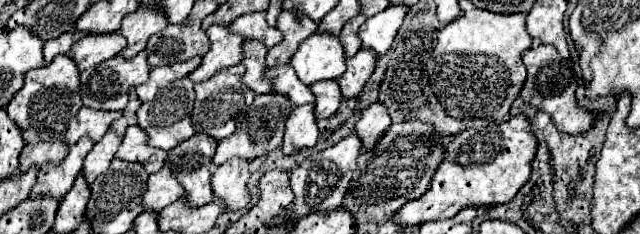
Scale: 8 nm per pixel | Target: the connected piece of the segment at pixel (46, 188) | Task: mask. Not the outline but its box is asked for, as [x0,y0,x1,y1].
[30,136,94,198]

